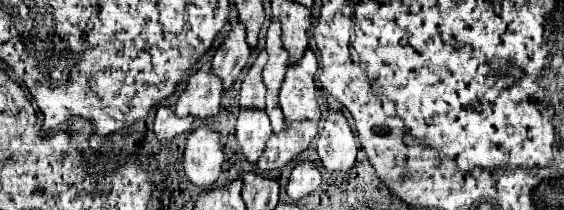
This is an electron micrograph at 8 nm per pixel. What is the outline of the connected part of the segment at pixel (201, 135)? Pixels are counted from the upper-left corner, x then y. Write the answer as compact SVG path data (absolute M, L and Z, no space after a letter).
M205 125L187 135L187 147L183 153L185 175L191 183L209 187L221 173L223 165L223 147L221 133Z

